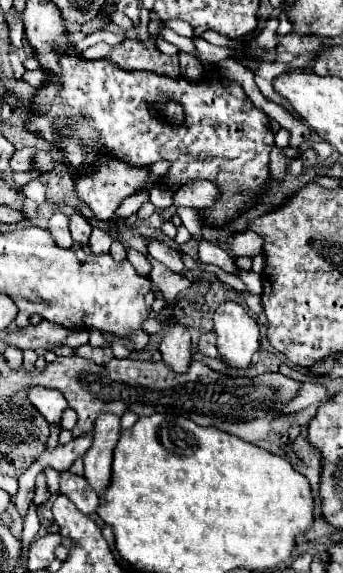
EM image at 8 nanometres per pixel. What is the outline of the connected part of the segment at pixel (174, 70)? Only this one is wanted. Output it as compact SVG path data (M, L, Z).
M125 39L123 43L115 45L111 61L121 69L147 69L155 73L163 73L167 77L179 77L179 57L177 55L163 55L155 49L153 41L131 41Z

